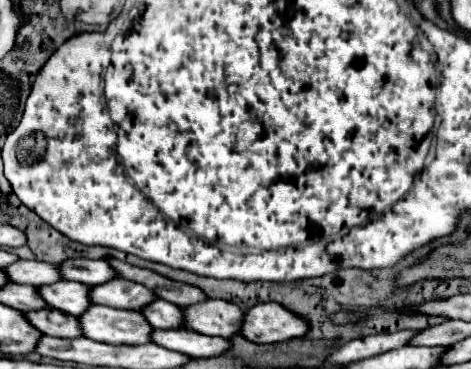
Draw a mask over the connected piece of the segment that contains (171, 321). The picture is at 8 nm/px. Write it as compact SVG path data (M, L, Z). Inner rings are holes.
M154 300L154 302L146 304L140 310L140 314L146 318L146 322L152 328L162 328L162 330L184 328L184 324L180 324L180 308L164 302L164 300Z

